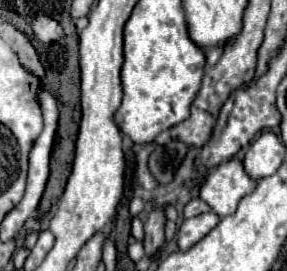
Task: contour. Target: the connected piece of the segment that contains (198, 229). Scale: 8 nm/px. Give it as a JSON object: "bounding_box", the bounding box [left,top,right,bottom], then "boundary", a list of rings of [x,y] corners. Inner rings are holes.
{"bounding_box":[177,211,219,251],"boundary":[[[209,211],[209,213],[201,213],[197,217],[185,219],[177,231],[177,239],[179,239],[179,249],[187,251],[189,247],[193,247],[197,241],[201,241],[215,225],[219,223],[219,215]]]}

